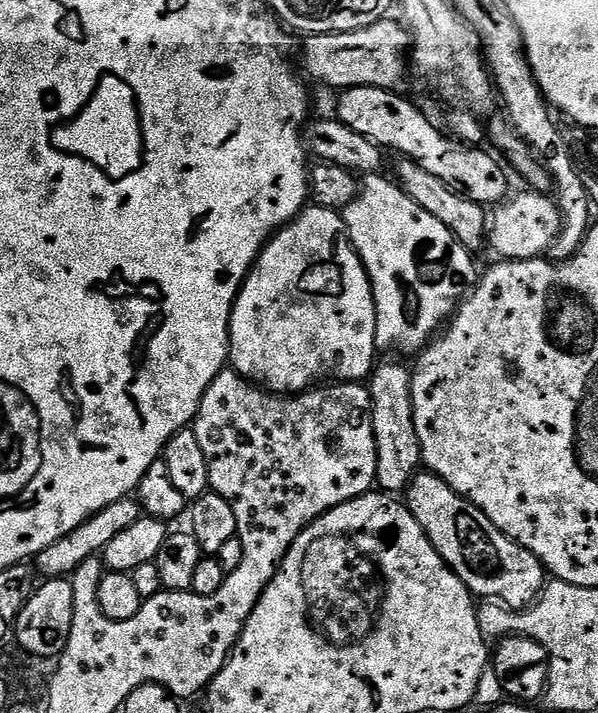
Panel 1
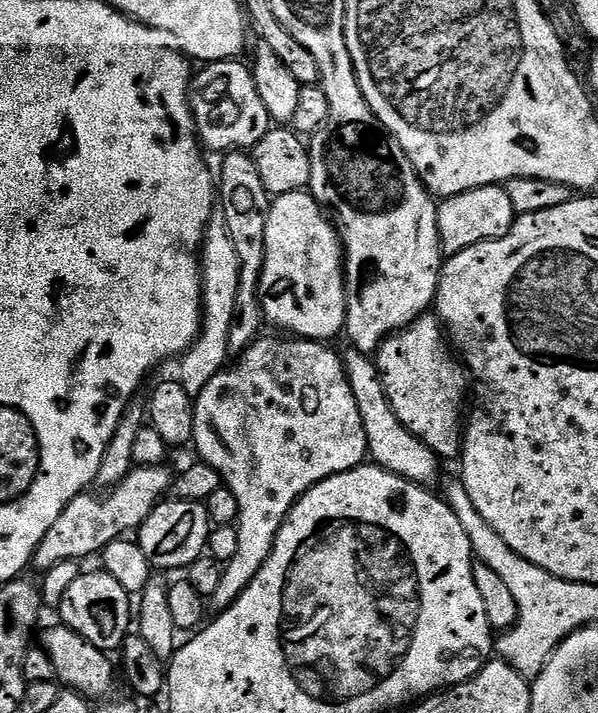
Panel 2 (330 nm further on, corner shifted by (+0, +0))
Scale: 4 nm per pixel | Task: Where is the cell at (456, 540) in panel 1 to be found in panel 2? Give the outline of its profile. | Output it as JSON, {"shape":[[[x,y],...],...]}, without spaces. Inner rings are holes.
{"shape":[[[348,346],[345,349],[342,352],[344,369],[348,375],[350,390],[354,390],[354,402],[358,402],[358,414],[362,414],[371,463],[395,476],[401,476],[411,484],[432,486],[440,476],[441,457],[430,450],[430,446],[426,446],[426,442],[422,442],[419,436],[406,430],[402,422],[398,422],[398,414],[394,414],[394,410],[388,405],[388,395],[380,381],[375,359],[369,353],[359,352],[357,348]]]}

